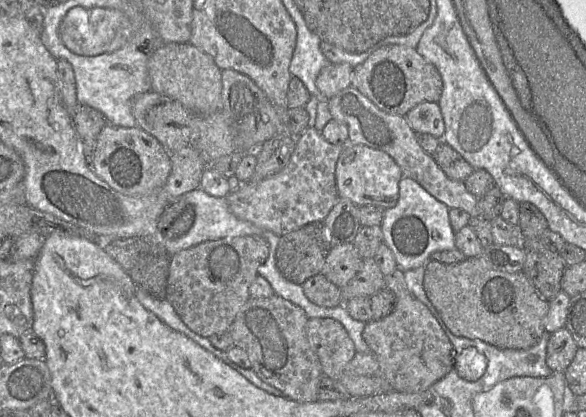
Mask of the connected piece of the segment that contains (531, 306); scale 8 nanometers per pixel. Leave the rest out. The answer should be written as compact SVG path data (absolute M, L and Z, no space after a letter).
M481 255L455 264L429 260L425 266L423 287L445 325L457 337L479 339L501 349L526 350L536 345L545 331L549 302L540 296L523 271L499 271Z

